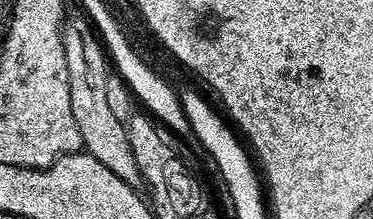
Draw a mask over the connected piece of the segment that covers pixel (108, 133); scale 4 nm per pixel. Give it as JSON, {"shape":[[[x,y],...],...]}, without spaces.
{"shape":[[[68,16],[63,26],[63,48],[65,65],[69,65],[69,105],[73,108],[73,121],[77,121],[77,129],[81,133],[82,150],[97,157],[97,161],[117,173],[121,181],[125,181],[130,187],[138,188],[141,176],[137,161],[133,157],[133,149],[129,145],[127,128],[124,120],[118,119],[111,111],[105,94],[109,59],[99,35],[86,18]]]}

